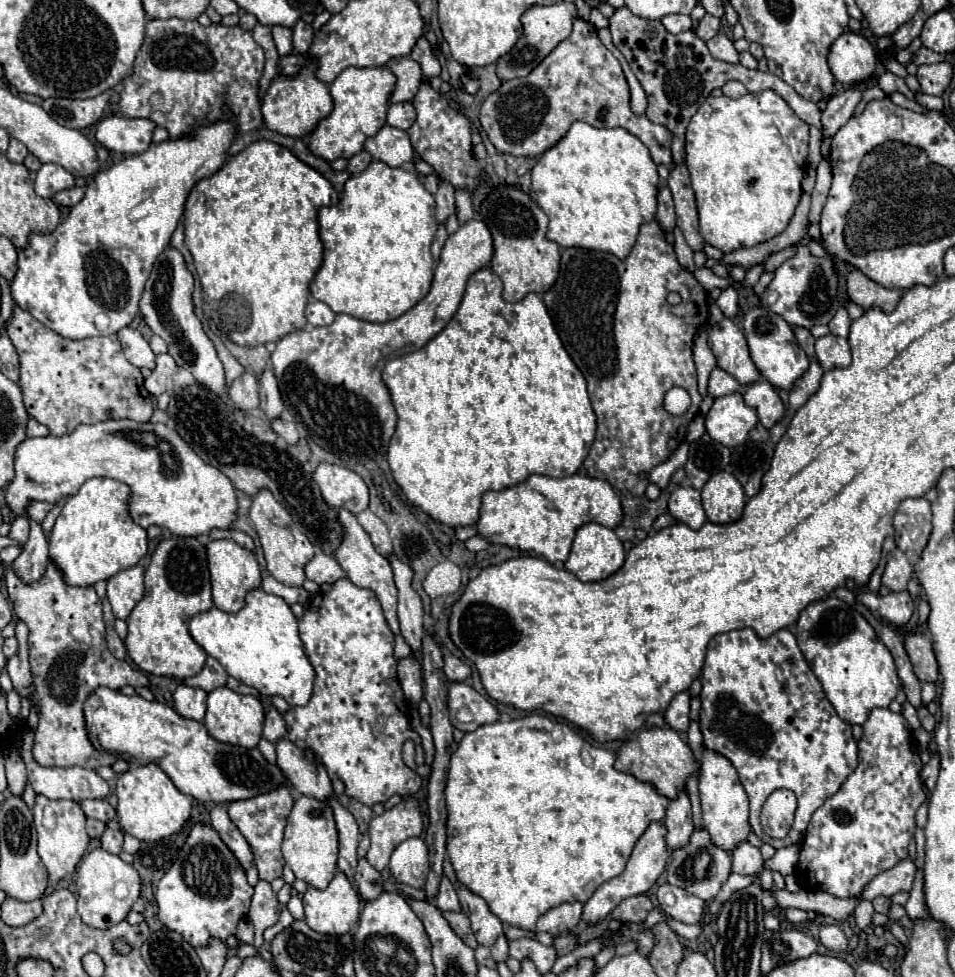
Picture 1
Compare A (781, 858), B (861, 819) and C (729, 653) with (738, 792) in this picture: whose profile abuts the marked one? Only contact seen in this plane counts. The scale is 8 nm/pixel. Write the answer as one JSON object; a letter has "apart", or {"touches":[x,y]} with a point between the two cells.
{"A":"apart","B":"apart","C":{"touches":[739,779]}}

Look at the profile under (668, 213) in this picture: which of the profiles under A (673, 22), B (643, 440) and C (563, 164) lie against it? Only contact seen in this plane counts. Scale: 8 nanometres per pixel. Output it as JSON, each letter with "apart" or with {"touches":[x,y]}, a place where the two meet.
{"A":"apart","B":{"touches":[660,225]},"C":{"touches":[657,200]}}

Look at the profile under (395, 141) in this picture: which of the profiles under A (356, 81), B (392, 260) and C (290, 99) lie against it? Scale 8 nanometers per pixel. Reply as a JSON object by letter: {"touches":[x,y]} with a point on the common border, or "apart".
{"A":{"touches":[372,135]},"B":{"touches":[388,164]},"C":"apart"}

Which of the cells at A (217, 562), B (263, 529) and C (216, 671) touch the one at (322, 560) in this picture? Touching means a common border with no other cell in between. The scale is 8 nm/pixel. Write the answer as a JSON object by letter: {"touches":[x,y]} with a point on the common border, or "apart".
{"A":"apart","B":{"touches":[306,564]},"C":"apart"}

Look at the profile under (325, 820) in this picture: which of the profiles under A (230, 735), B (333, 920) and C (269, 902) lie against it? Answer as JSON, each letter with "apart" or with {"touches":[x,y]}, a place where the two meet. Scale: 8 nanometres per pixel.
{"A":"apart","B":{"touches":[326,887]},"C":"apart"}

